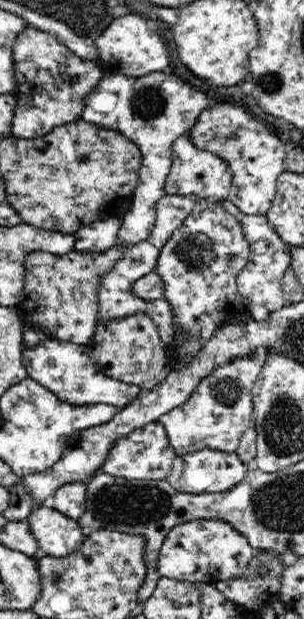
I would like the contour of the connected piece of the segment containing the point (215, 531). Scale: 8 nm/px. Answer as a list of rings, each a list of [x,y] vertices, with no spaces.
[[[217,519],[181,523],[168,532],[159,551],[157,573],[161,578],[193,583],[213,584],[232,578],[240,579],[254,557],[254,549],[239,531]]]

